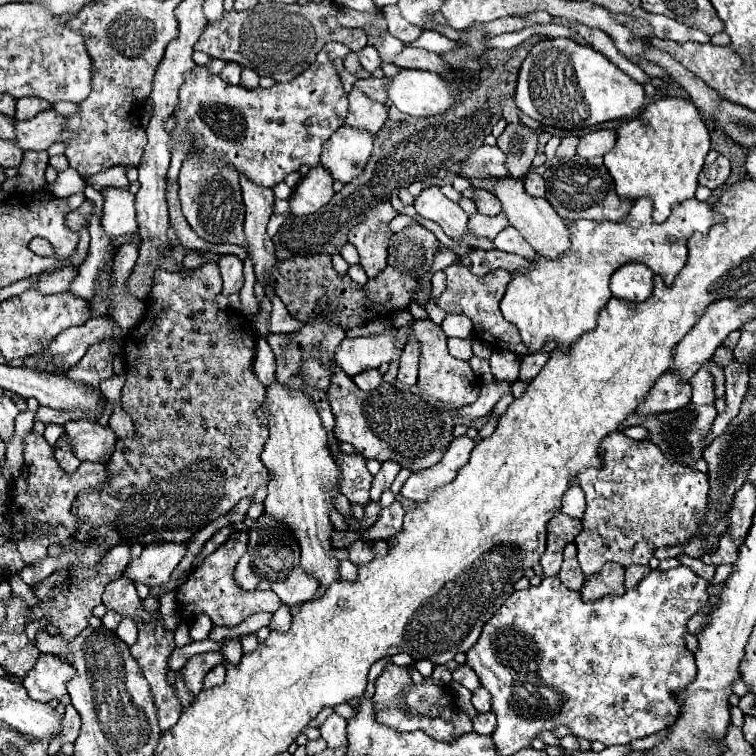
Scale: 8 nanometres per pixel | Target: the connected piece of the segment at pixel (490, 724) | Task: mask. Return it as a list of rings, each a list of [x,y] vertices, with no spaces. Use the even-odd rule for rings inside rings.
[[[486,712],[486,714],[476,714],[476,718],[472,720],[474,724],[474,732],[478,734],[492,734],[496,728],[496,716],[494,712]]]

